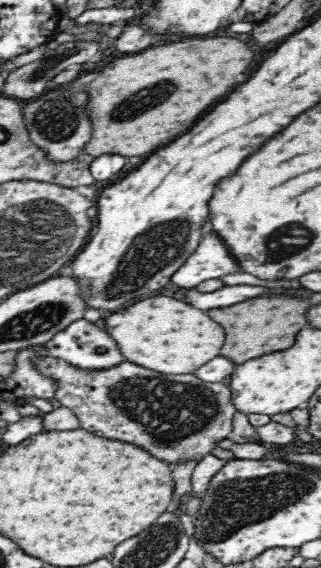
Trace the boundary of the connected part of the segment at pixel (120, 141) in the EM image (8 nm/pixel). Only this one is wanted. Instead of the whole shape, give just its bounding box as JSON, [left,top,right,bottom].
[84,37,254,158]

